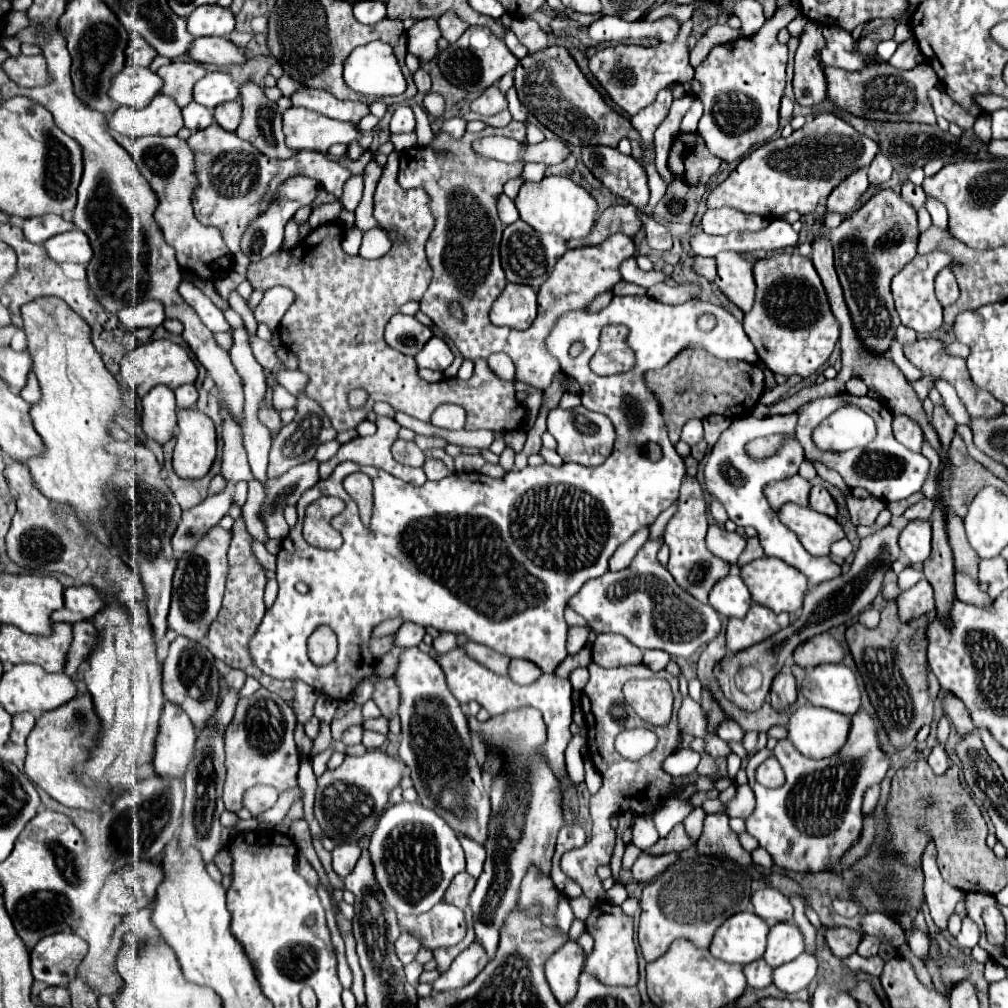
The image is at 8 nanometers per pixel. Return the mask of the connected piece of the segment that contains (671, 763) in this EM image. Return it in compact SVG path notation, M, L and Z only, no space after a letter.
M677 749L661 763L661 769L671 777L683 777L695 773L697 765L699 765L699 753L695 753L693 749Z

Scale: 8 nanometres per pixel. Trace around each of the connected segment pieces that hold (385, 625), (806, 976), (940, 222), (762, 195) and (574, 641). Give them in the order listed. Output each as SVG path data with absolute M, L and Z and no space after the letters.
M401 617L397 619L389 619L389 621L383 621L379 627L375 627L373 631L373 637L383 637L383 635L391 635L391 633L397 633L397 629L401 627Z
M803 953L801 957L797 957L797 961L777 967L773 971L773 983L783 993L797 993L809 987L815 973L817 973L817 959L809 953Z
M927 199L927 211L931 213L931 217L933 217L933 225L937 225L937 227L941 227L941 229L949 229L947 227L947 209L945 209L945 205L943 203L937 203L937 199Z
M819 113L809 119L805 127L793 131L789 139L777 137L753 149L751 155L709 193L707 205L709 209L733 207L743 213L757 213L765 219L777 219L789 211L807 215L813 213L819 201L827 199L849 173L867 167L877 151L879 147L873 139L857 133L843 119L831 113Z
M589 625L569 627L567 638L567 652L569 655L577 654L587 644L589 633L591 633Z

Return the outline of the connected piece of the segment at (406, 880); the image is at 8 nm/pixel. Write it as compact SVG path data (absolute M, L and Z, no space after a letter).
M421 803L389 805L371 835L369 855L377 883L399 917L427 913L443 899L453 877L465 871L465 853L455 831Z

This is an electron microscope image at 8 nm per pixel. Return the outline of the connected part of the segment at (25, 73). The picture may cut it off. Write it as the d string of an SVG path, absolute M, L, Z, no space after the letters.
M9 57L3 63L5 73L21 87L41 87L49 83L49 71L45 65L45 57Z

